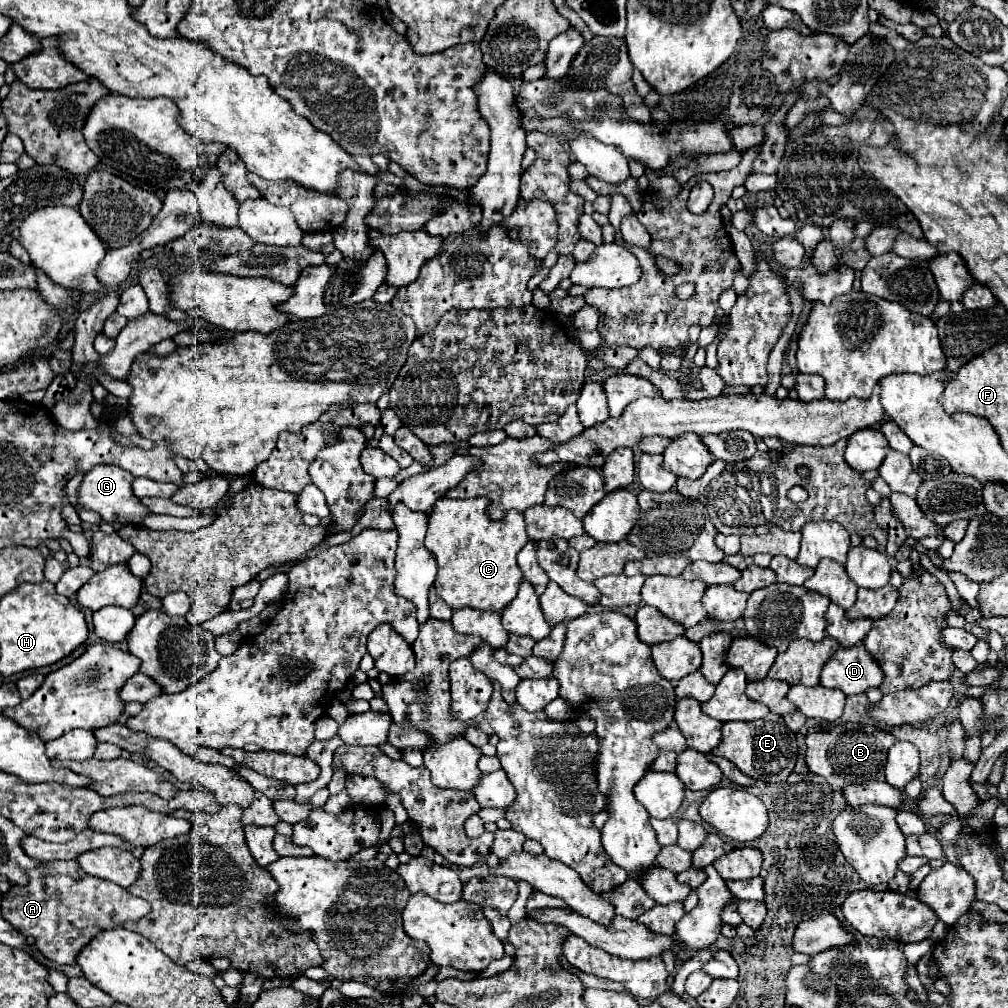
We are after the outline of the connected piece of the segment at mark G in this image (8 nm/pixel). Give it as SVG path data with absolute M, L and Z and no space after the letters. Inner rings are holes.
M97 464L91 472L83 476L83 482L77 490L77 508L93 510L97 512L105 522L113 524L139 524L149 510L139 502L137 496L131 492L131 480L133 476L121 470L119 466L113 464Z

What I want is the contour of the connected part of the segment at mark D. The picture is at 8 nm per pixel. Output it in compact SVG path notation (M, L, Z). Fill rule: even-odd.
M863 644L853 648L839 648L821 672L821 686L839 688L845 696L855 696L871 688L879 688L881 682L883 672L873 656L865 652Z

